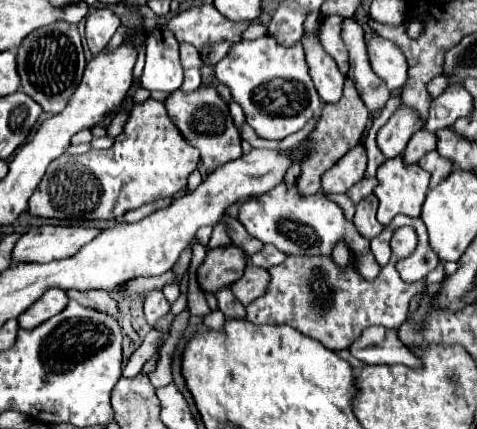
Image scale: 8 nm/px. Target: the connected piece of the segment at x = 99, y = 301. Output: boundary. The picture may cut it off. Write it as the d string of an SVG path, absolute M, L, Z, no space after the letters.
M69 289L67 291L69 299L75 299L79 301L81 305L87 305L87 307L93 307L101 313L109 313L109 315L115 315L119 317L119 309L117 309L117 303L109 297L107 291L103 289L89 289L89 291L77 291L77 289Z

